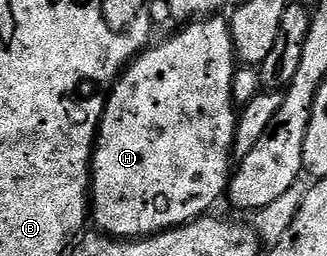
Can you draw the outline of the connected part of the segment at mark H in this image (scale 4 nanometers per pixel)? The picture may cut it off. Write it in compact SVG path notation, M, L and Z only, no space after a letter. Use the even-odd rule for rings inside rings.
M200 16L195 20L189 21L187 24L181 28L177 34L172 34L169 36L165 42L160 42L155 46L155 44L149 45L147 49L136 55L127 66L124 67L124 73L116 79L115 82L111 83L110 91L112 90L112 95L107 95L106 101L104 103L104 115L100 117L100 129L96 131L96 145L92 148L92 181L90 183L90 218L94 223L96 221L95 229L97 231L111 234L114 238L123 238L125 240L139 240L141 238L150 238L153 234L161 234L163 230L173 230L176 226L184 226L188 222L192 222L196 218L203 218L209 213L208 210L212 205L215 204L219 198L223 199L225 197L228 183L234 173L234 147L236 145L236 124L238 121L238 107L235 102L232 101L232 81L236 75L238 69L238 59L236 57L236 49L232 43L232 33L228 27L229 19L224 16Z

